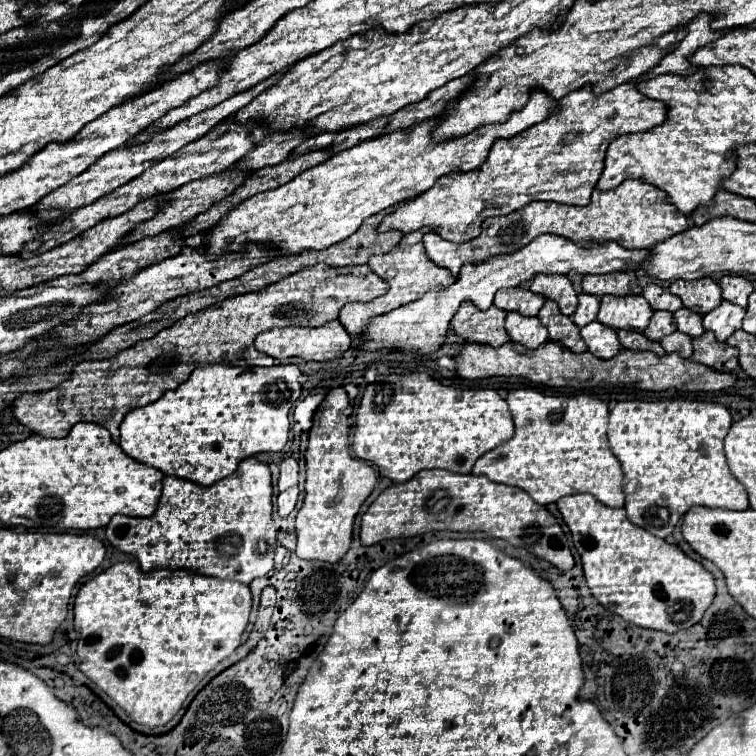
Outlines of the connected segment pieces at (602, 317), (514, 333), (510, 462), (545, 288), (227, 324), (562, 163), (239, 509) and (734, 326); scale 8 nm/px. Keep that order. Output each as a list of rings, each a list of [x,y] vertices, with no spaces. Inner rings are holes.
[[[605,295],[601,297],[601,309],[597,321],[611,329],[643,331],[653,317],[653,309],[647,305],[643,295]]]
[[[507,313],[505,317],[505,329],[511,337],[511,341],[525,345],[527,349],[535,349],[549,341],[549,333],[543,325],[539,325],[537,317],[525,317],[519,313]]]
[[[515,389],[507,395],[507,403],[515,421],[515,433],[507,443],[479,457],[473,467],[473,475],[485,475],[495,483],[525,489],[533,497],[533,501],[539,505],[555,503],[563,495],[573,495],[573,493],[591,493],[597,501],[601,501],[607,507],[625,505],[621,463],[611,453],[607,443],[607,419],[609,419],[607,403],[587,395],[551,397],[535,389]]]
[[[537,275],[529,289],[555,301],[565,315],[573,315],[577,309],[577,293],[565,275]]]
[[[315,265],[297,271],[279,283],[273,283],[257,293],[245,293],[219,301],[199,313],[179,319],[173,327],[163,329],[153,339],[139,341],[117,357],[103,361],[79,363],[71,377],[47,393],[23,395],[13,403],[13,413],[19,423],[43,437],[67,437],[71,427],[89,421],[105,427],[113,441],[119,443],[119,425],[127,409],[145,407],[157,401],[165,391],[177,389],[187,381],[189,373],[205,363],[227,363],[235,367],[271,367],[275,361],[253,357],[253,341],[261,331],[285,325],[323,327],[339,317],[343,305],[353,301],[371,301],[387,293],[389,285],[377,277],[369,265],[329,267]]]
[[[635,79],[601,97],[595,97],[591,87],[579,89],[565,95],[557,105],[559,113],[549,113],[545,121],[511,139],[497,139],[481,167],[469,173],[445,175],[429,191],[385,215],[377,231],[401,231],[401,235],[407,235],[431,227],[447,241],[465,243],[481,233],[481,223],[487,217],[513,213],[535,199],[587,205],[591,191],[601,177],[609,143],[623,133],[647,131],[663,123],[667,115],[663,103],[647,99],[637,91]],[[567,133],[577,133],[573,145],[561,145],[561,139]]]
[[[249,457],[239,463],[237,471],[211,487],[201,487],[197,483],[165,477],[163,479],[163,495],[159,499],[159,507],[155,515],[147,519],[135,519],[125,515],[115,515],[107,525],[107,539],[119,551],[132,555],[143,571],[153,569],[189,569],[193,573],[233,579],[249,585],[255,577],[263,577],[273,569],[273,553],[277,547],[277,529],[271,517],[271,471],[265,463]]]
[[[723,301],[717,309],[703,315],[703,325],[707,331],[713,331],[717,341],[727,341],[737,329],[741,329],[741,321],[745,317],[745,309],[735,303]]]

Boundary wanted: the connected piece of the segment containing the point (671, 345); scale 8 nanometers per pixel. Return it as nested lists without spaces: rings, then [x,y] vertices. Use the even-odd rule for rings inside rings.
[[[679,331],[663,337],[663,339],[661,339],[661,345],[663,345],[663,349],[665,349],[667,353],[677,353],[677,355],[681,355],[681,357],[685,357],[685,359],[691,357],[691,353],[693,353],[691,337],[685,335],[685,333],[679,333]]]

